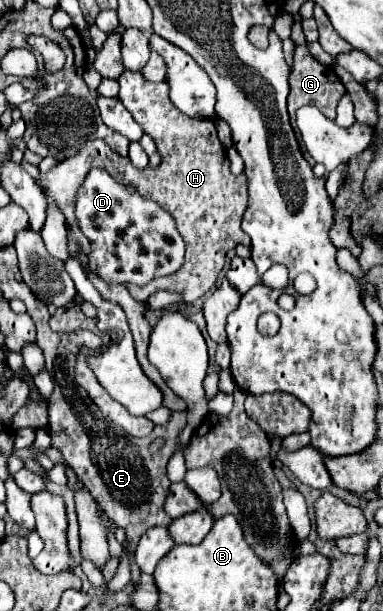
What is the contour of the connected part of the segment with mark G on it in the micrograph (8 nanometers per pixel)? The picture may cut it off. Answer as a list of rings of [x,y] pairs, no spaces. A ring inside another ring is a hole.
[[[294,23],[292,27],[292,35],[290,39],[296,43],[296,53],[294,53],[294,65],[292,65],[292,71],[290,71],[290,95],[288,95],[288,113],[290,117],[294,119],[294,111],[302,105],[314,105],[318,107],[326,117],[330,119],[336,119],[336,105],[344,93],[344,85],[340,83],[340,79],[336,77],[334,69],[332,67],[326,67],[322,63],[318,63],[308,47],[306,47],[306,37],[302,33],[302,27],[300,23]]]

